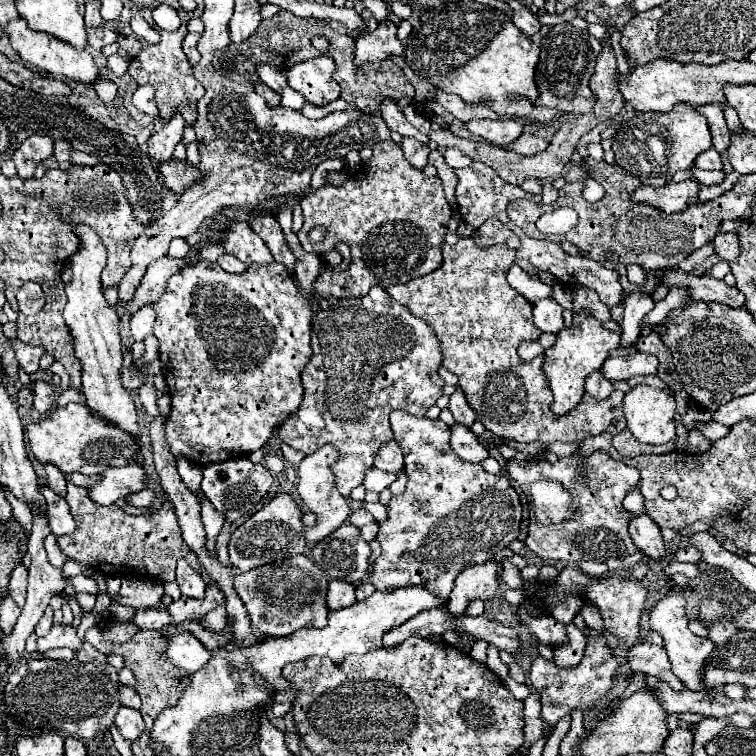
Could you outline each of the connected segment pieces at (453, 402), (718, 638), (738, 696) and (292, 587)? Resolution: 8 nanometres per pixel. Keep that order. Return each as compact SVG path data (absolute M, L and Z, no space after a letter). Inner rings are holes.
M456 386L454 394L450 396L450 406L448 406L448 410L452 412L452 416L454 416L454 420L456 420L458 424L470 426L470 424L476 420L476 416L474 416L474 412L472 412L472 408L468 406L466 396L464 396L464 392L462 392L460 386Z
M716 622L716 624L708 626L708 638L714 644L726 644L738 632L740 632L740 628L732 622Z
M742 684L724 686L724 694L728 694L728 698L732 698L732 700L746 700L746 692L748 692L748 688Z
M308 556L266 564L252 572L236 572L234 578L234 588L250 614L252 626L268 636L288 636L300 628L324 628L330 612L326 604L326 586L328 578Z

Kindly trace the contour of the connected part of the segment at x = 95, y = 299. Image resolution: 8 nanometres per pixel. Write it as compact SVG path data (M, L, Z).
M78 226L76 234L80 234L80 252L72 256L72 282L66 284L68 304L64 308L64 322L68 324L74 336L74 350L82 362L82 392L88 400L88 408L98 416L104 416L108 422L124 428L132 436L140 436L140 426L136 418L136 408L130 392L126 392L120 384L120 368L122 368L122 344L118 334L118 314L102 296L100 272L106 264L106 248L100 238L88 226Z

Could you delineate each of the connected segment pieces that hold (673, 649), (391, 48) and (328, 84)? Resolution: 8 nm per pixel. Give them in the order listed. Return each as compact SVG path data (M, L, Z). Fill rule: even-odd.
M668 592L666 598L662 598L652 610L650 610L650 628L656 630L662 638L664 638L664 648L668 652L668 658L672 662L672 672L684 682L686 690L692 692L700 692L700 690L708 690L708 692L716 692L720 688L710 688L704 684L704 668L706 668L706 658L710 656L714 644L708 638L700 638L696 634L692 634L692 630L688 628L688 618L684 612L684 604L686 600L682 598L680 592Z
M380 22L380 26L374 32L368 32L356 40L354 48L356 68L374 62L386 62L392 56L404 56L404 46L398 40L396 26L392 22Z
M318 56L312 60L304 60L292 68L288 68L288 84L310 104L324 106L340 96L340 86L332 84L336 62L330 56Z

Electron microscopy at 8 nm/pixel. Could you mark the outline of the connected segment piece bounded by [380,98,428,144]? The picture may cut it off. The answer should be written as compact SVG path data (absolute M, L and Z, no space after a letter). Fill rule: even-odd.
M388 98L382 100L382 102L380 102L380 116L384 118L384 122L388 124L390 130L394 130L394 132L398 132L398 134L402 134L402 136L412 136L412 138L428 144L428 136L422 134L420 130L416 130L416 128L406 120L406 116L404 116L404 112L398 108L396 100L392 100L392 98L390 98L390 100L388 100Z

